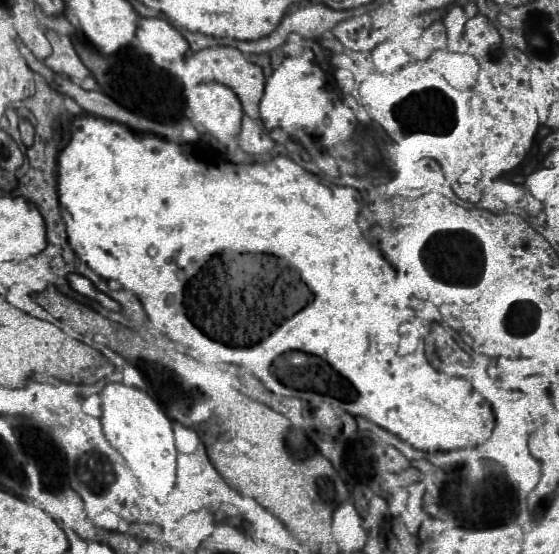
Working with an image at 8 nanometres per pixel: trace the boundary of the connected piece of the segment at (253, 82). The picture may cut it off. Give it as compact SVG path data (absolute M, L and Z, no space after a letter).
M216 45L216 47L206 47L200 51L188 51L184 55L184 69L186 69L186 77L184 77L186 83L202 83L202 81L224 83L240 97L244 113L252 119L258 117L258 103L260 103L262 89L264 89L264 75L262 75L262 69L246 61L244 55L236 47Z

